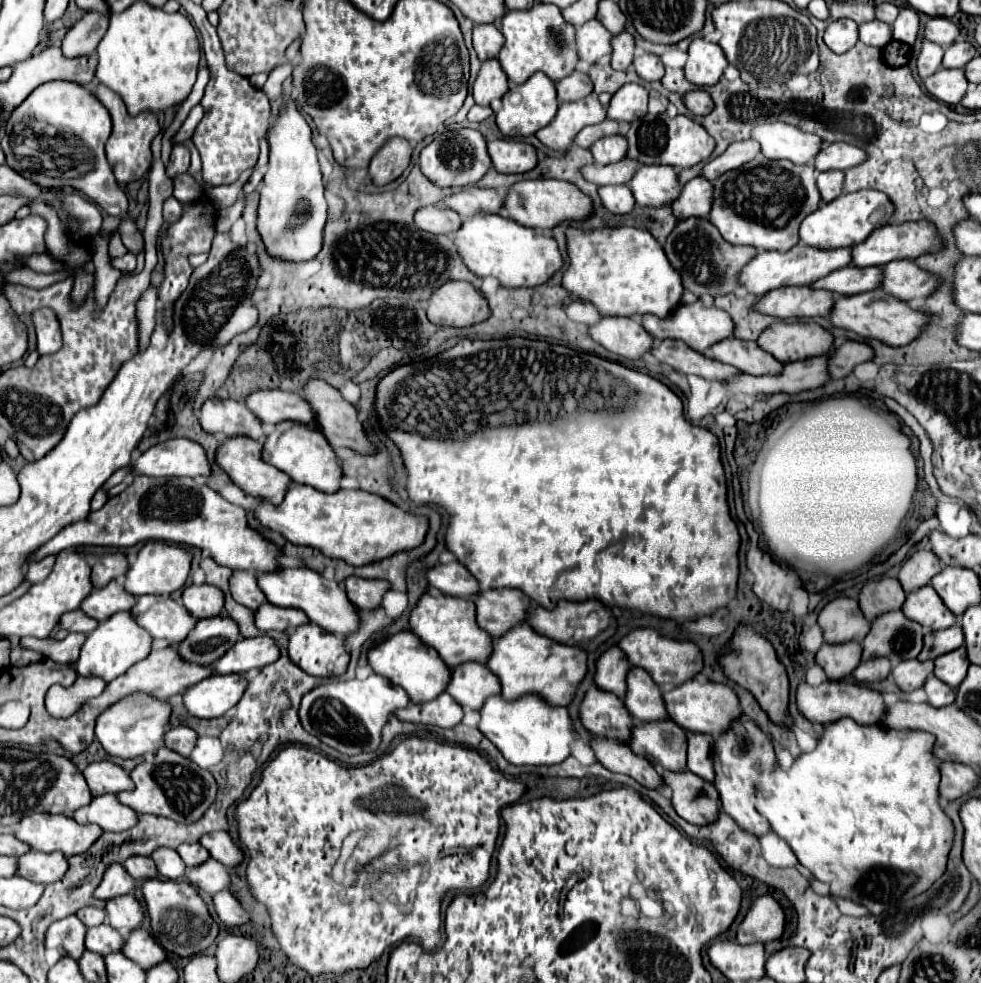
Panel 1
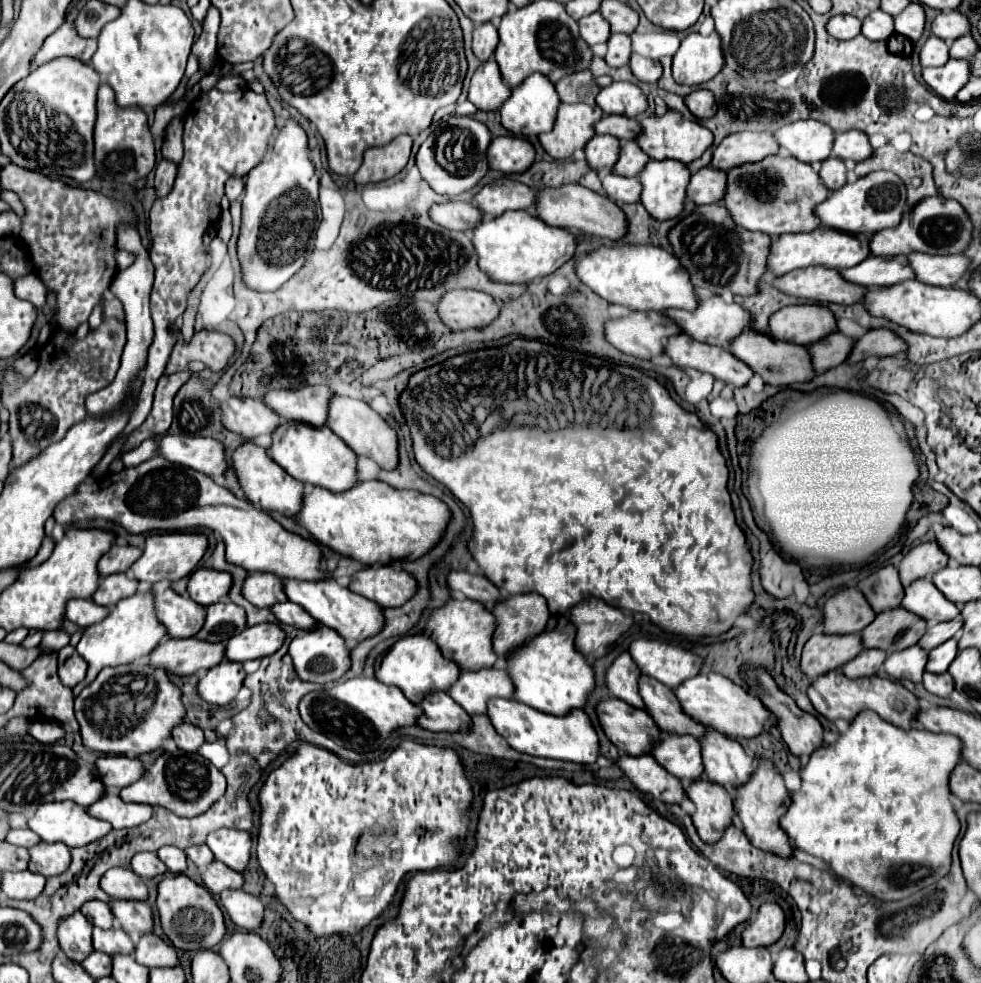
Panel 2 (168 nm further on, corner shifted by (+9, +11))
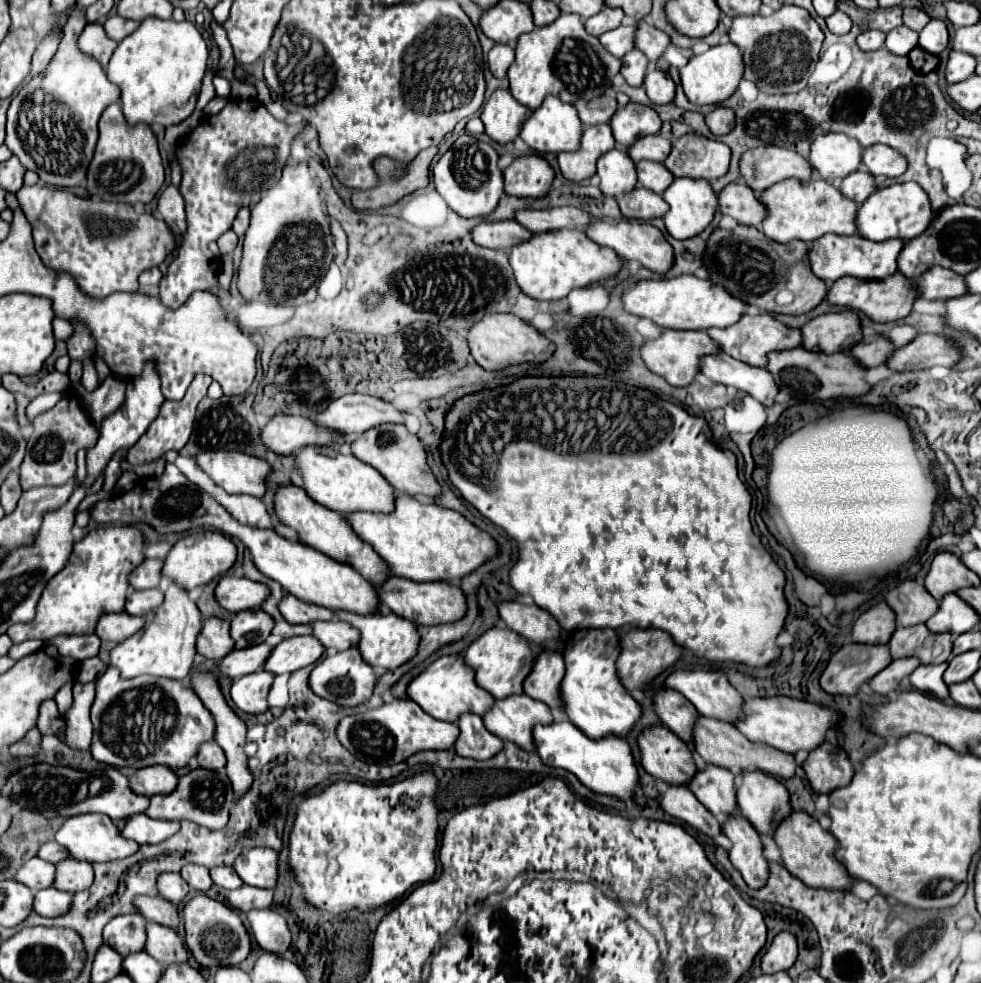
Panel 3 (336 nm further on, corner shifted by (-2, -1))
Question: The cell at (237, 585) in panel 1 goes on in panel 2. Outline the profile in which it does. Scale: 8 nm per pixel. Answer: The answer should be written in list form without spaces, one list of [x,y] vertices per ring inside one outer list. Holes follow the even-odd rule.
[[[249,573],[243,595],[255,605],[255,607],[273,607],[275,603],[289,601],[283,589],[283,579],[273,573]]]

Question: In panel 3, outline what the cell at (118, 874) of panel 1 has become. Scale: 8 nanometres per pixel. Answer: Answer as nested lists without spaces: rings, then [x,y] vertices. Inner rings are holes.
[[[138,895],[138,897],[134,897],[134,907],[142,917],[146,917],[146,921],[154,921],[154,923],[160,923],[160,925],[166,925],[172,929],[176,929],[180,923],[178,907],[170,901],[166,901],[164,897]]]

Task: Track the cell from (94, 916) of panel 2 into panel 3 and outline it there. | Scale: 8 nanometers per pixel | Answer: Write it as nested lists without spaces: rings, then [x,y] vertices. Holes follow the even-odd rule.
[[[140,913],[114,917],[104,927],[104,943],[118,951],[122,957],[142,951],[146,941],[146,919]]]

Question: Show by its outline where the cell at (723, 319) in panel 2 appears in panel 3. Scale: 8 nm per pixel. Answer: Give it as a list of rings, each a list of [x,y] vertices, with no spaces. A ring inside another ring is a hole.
[[[742,315],[738,323],[724,327],[724,329],[708,329],[706,331],[710,339],[720,347],[720,351],[728,353],[730,357],[744,361],[748,365],[764,367],[766,365],[766,355],[774,349],[794,349],[800,345],[800,333],[798,329],[788,329],[786,325],[778,323],[770,315]]]

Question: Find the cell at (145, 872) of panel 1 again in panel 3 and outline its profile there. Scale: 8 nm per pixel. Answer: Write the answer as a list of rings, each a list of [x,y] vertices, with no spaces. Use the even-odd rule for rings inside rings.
[[[160,873],[158,875],[158,893],[172,903],[180,903],[190,893],[190,887],[180,877],[180,873]]]

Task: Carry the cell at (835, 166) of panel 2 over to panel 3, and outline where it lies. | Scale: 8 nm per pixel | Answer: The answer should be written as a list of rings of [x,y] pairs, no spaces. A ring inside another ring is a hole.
[[[854,171],[854,173],[846,175],[840,185],[842,195],[856,201],[858,205],[862,205],[874,193],[874,189],[876,189],[874,177],[866,171]]]

